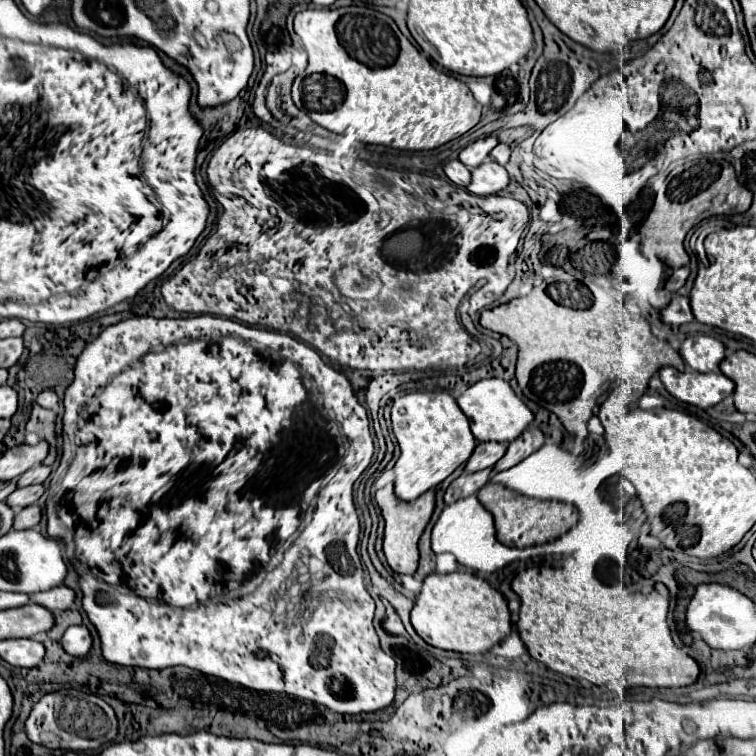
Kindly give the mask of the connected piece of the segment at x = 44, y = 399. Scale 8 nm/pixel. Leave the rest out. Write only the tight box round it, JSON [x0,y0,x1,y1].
[36,389,60,409]

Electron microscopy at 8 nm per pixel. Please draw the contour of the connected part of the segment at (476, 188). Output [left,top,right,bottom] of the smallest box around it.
[466,159,510,195]

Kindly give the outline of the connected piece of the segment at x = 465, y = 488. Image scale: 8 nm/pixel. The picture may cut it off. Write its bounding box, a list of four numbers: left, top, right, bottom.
[444,469,490,505]

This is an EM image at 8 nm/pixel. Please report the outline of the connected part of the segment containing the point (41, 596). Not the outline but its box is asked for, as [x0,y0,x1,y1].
[32,585,76,611]

